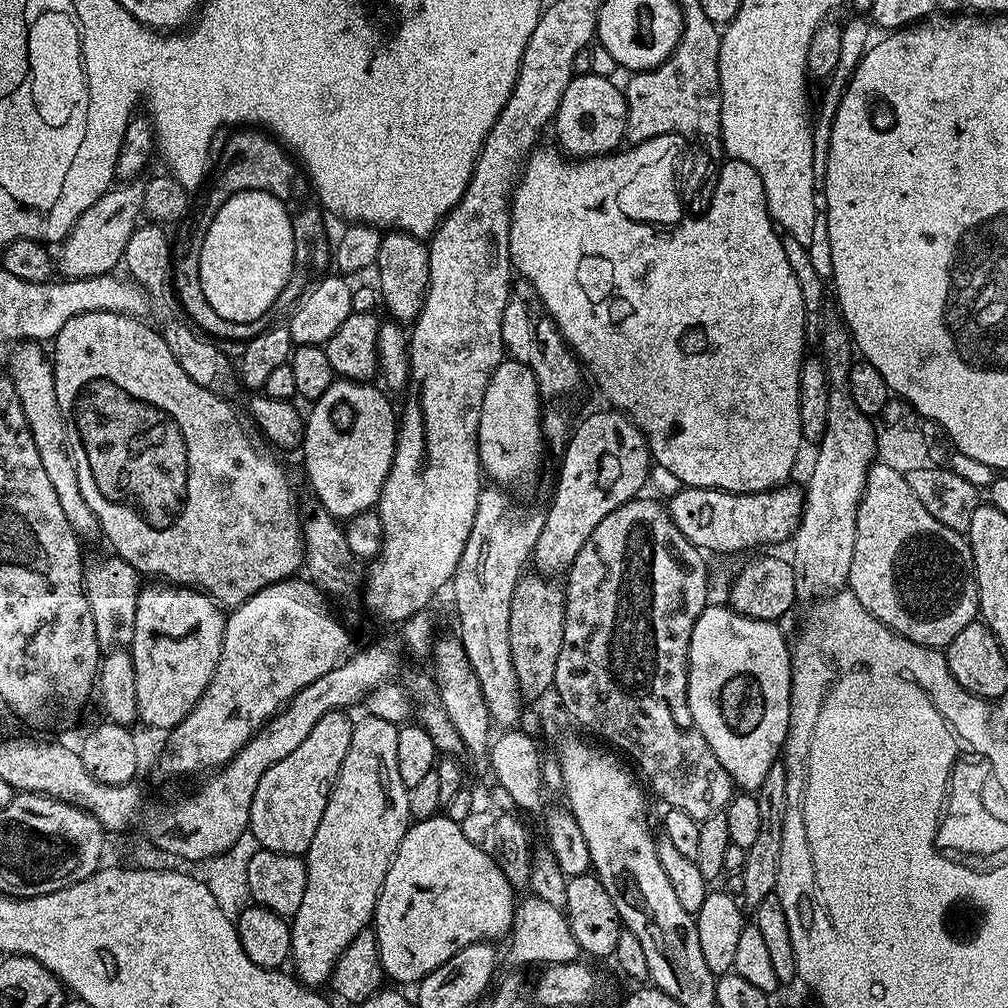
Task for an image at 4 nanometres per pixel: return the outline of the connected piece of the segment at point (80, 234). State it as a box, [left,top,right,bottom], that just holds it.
[58,182,145,279]

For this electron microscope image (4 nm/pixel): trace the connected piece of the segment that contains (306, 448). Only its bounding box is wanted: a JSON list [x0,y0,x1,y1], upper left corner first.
[302,378,398,522]

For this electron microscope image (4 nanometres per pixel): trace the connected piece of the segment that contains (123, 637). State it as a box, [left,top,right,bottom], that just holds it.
[84,554,142,650]

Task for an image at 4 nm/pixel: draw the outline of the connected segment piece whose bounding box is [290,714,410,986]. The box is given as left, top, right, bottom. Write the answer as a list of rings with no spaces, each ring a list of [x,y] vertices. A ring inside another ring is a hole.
[[[367,714],[361,715],[361,720],[357,719],[352,726],[352,737],[350,738],[350,750],[344,759],[344,765],[340,767],[340,774],[332,785],[332,795],[326,806],[326,814],[322,814],[322,822],[318,826],[318,834],[314,834],[314,842],[310,842],[306,853],[306,863],[308,865],[308,881],[306,882],[306,894],[302,898],[302,906],[298,906],[296,915],[291,917],[290,927],[292,929],[292,954],[291,963],[296,963],[294,975],[302,984],[309,986],[324,986],[332,979],[332,968],[336,965],[336,959],[341,956],[354,942],[354,938],[360,932],[365,931],[373,923],[376,914],[376,903],[380,897],[380,891],[384,885],[386,874],[392,865],[392,859],[396,857],[398,846],[402,838],[407,834],[410,827],[410,817],[408,814],[408,788],[402,782],[402,774],[398,774],[398,734],[400,728],[395,724],[386,722],[386,718],[378,718]]]

